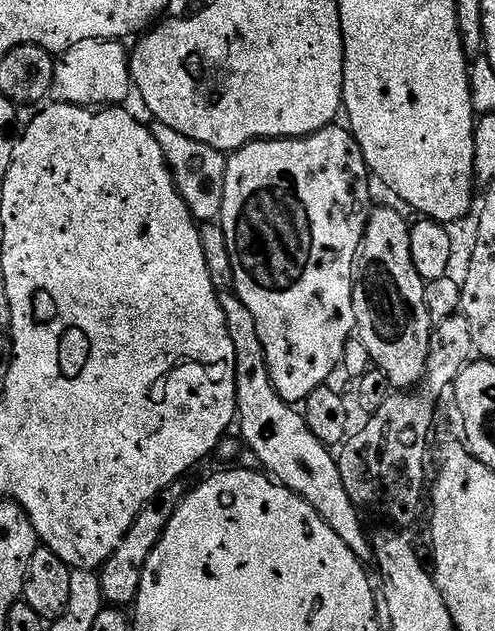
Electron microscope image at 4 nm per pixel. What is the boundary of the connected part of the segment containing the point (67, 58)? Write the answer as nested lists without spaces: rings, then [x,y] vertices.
[[[92,38],[75,44],[56,59],[57,76],[51,95],[54,103],[67,103],[69,106],[103,108],[122,105],[133,85],[130,76],[129,52],[125,44],[117,40]]]

